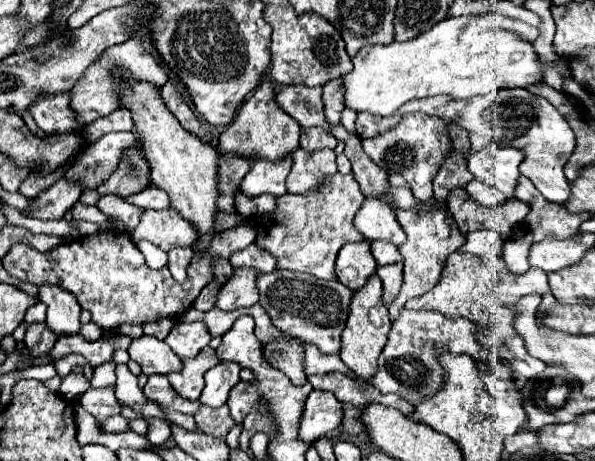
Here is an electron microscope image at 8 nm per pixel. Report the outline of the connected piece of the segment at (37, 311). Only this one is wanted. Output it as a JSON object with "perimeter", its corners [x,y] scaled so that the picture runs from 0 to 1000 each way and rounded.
{"perimeter":[[[61,657],[61,662],[47,675],[47,683],[44,683],[44,701],[47,701],[47,705],[54,705],[54,701],[77,701],[74,675],[77,675],[77,666],[74,666],[71,657]]]}

